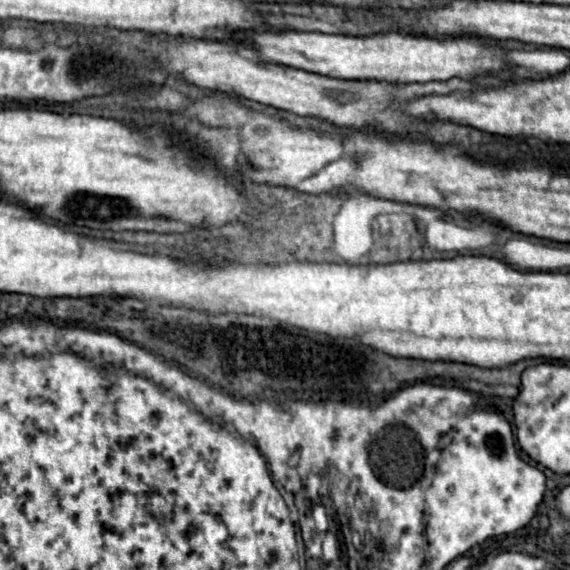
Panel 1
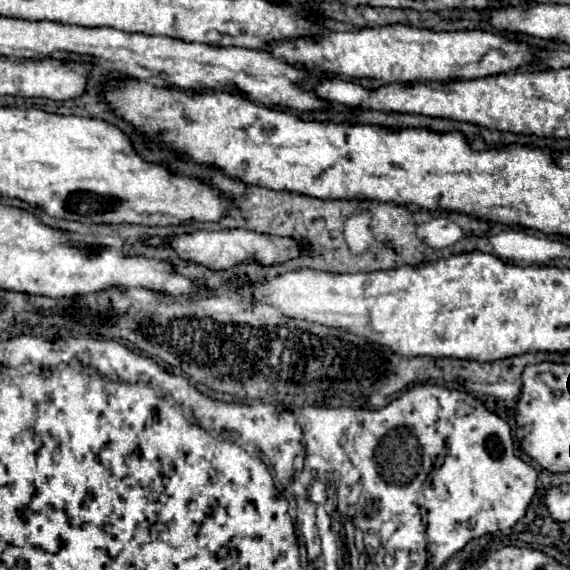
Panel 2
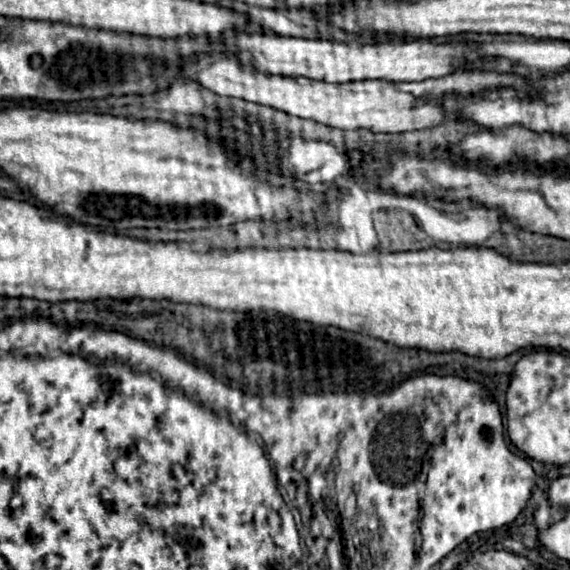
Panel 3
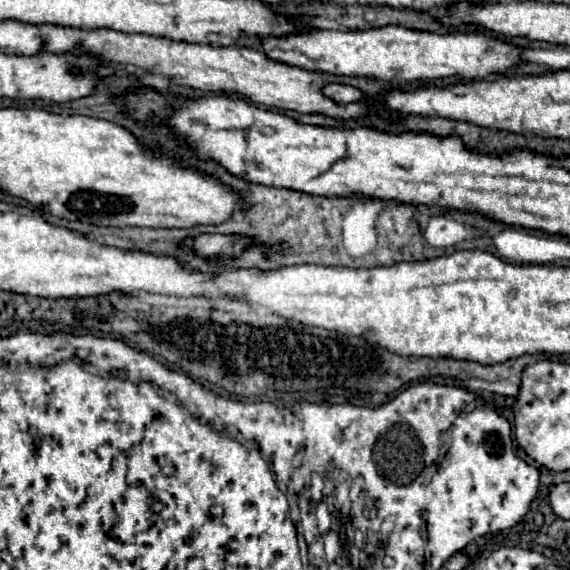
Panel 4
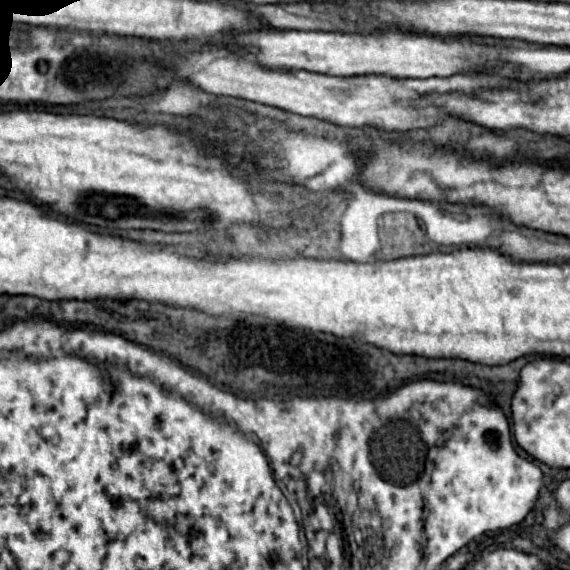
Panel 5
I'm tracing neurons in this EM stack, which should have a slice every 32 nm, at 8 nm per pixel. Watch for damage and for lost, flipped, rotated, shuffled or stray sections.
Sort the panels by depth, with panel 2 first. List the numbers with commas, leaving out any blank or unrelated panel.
2, 4, 1, 5, 3

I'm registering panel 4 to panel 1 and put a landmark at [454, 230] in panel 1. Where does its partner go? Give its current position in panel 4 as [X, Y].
[451, 224]

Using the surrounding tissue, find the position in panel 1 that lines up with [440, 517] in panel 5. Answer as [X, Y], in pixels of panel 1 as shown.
[442, 521]

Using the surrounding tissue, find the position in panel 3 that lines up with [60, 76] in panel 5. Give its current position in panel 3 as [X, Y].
[54, 71]

